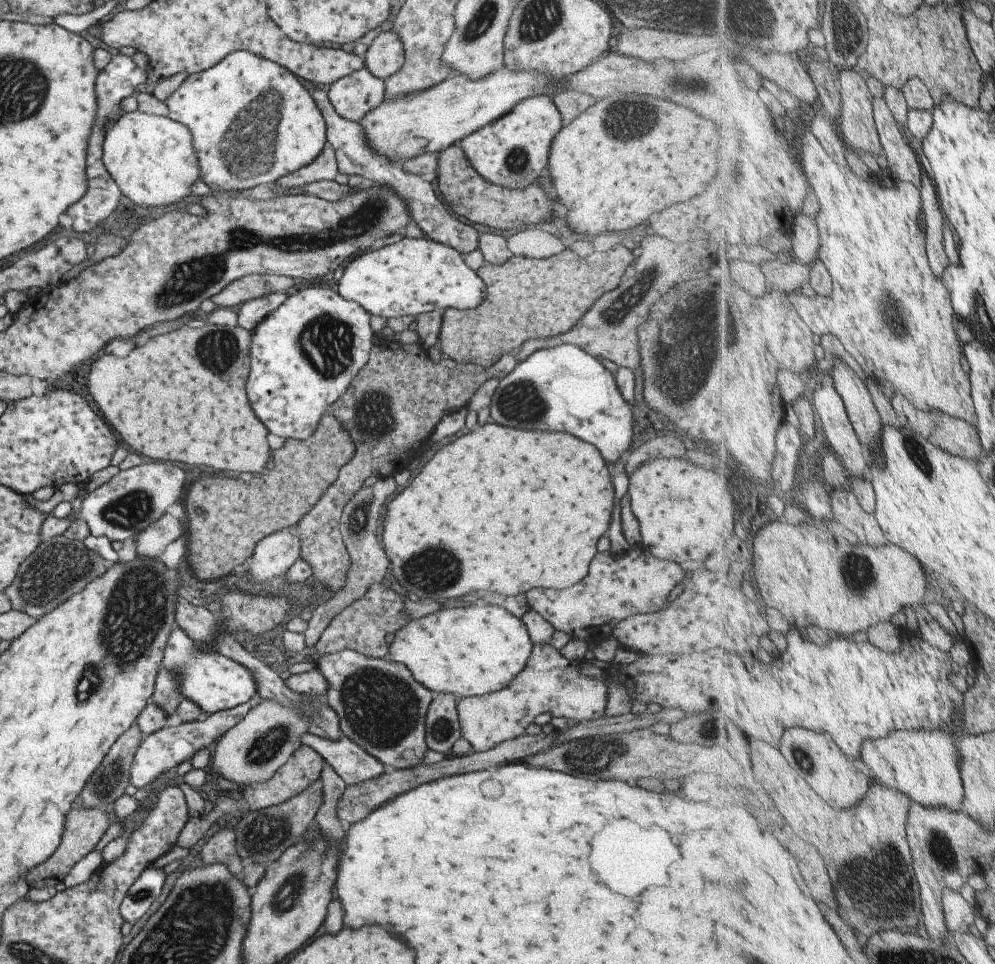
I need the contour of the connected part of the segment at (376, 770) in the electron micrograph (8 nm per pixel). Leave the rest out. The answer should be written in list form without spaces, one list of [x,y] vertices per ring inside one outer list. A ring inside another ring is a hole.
[[[308,732],[302,736],[301,744],[318,752],[347,786],[372,781],[385,774],[382,762],[366,753],[344,734],[336,741]]]

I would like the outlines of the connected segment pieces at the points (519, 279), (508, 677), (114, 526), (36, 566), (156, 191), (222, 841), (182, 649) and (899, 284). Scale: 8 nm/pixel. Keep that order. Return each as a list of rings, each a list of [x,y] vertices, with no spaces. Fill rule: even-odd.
[[[621,243],[602,252],[604,258],[600,252],[598,256],[596,252],[586,252],[586,256],[588,254],[592,254],[590,264],[596,268],[596,274],[592,274],[592,270],[588,274],[584,256],[569,248],[560,256],[550,256],[550,260],[512,255],[502,265],[486,262],[477,271],[488,290],[482,304],[474,309],[450,308],[442,312],[439,341],[443,359],[488,368],[498,362],[502,354],[518,348],[526,338],[548,338],[569,332],[606,292],[619,286],[626,268],[634,260],[630,250]],[[580,266],[586,272],[580,272]]]
[[[443,606],[430,615],[411,619],[395,633],[395,640],[389,646],[391,660],[404,664],[414,679],[434,694],[456,694],[456,699],[488,695],[504,689],[522,670],[533,650],[532,640],[521,618],[500,606],[466,606],[448,608]]]
[[[144,462],[139,466],[121,470],[106,484],[90,492],[84,500],[80,513],[74,519],[68,519],[68,522],[84,519],[93,537],[105,536],[111,542],[123,543],[125,540],[134,540],[166,514],[169,506],[179,503],[180,496],[184,492],[184,484],[186,484],[186,474],[180,466],[170,462]]]
[[[59,534],[51,540],[41,542],[36,551],[21,565],[12,585],[3,593],[11,600],[11,609],[27,613],[38,620],[74,594],[81,592],[92,580],[105,574],[110,566],[111,562],[86,548],[79,539],[69,540]]]
[[[136,111],[122,115],[103,139],[103,162],[110,177],[123,196],[146,209],[150,206],[168,206],[190,194],[190,188],[199,178],[197,153],[189,129],[169,117]]]
[[[227,826],[218,830],[202,850],[202,861],[204,865],[212,863],[225,863],[233,876],[242,880],[245,876],[244,866],[241,856],[238,853],[237,834],[234,830],[229,830]]]
[[[176,626],[170,634],[163,659],[163,668],[177,677],[179,694],[194,702],[205,716],[237,708],[257,693],[257,685],[250,672],[238,662],[218,653],[209,653],[193,642],[184,630]]]
[[[808,122],[804,130],[806,132],[799,148],[799,160],[821,201],[821,214],[818,217],[821,250],[818,258],[830,270],[835,288],[833,294],[827,297],[816,294],[808,298],[799,292],[788,294],[794,309],[800,314],[802,308],[820,308],[806,324],[810,324],[812,332],[819,337],[830,335],[830,332],[836,334],[846,349],[856,356],[865,376],[878,379],[882,384],[904,394],[921,410],[937,409],[977,426],[979,415],[973,398],[973,383],[970,374],[966,374],[962,368],[965,346],[956,326],[959,317],[950,290],[942,278],[934,276],[932,272],[926,250],[926,234],[918,224],[918,216],[923,212],[920,188],[907,181],[896,188],[883,186],[878,179],[866,182],[826,152],[818,136],[810,130]]]

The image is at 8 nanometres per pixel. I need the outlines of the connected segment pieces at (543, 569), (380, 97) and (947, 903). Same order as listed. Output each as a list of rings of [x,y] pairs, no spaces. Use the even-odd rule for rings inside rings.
[[[497,423],[478,425],[470,434],[464,434],[460,438],[456,438],[454,442],[450,442],[444,448],[440,448],[428,462],[426,466],[418,472],[418,476],[410,482],[410,486],[403,487],[404,490],[400,492],[389,504],[386,506],[386,517],[382,520],[386,521],[384,524],[384,530],[382,530],[382,549],[386,554],[386,557],[391,561],[391,570],[394,573],[394,578],[406,589],[409,597],[418,599],[420,601],[432,601],[436,603],[438,600],[454,600],[454,598],[460,598],[468,592],[480,592],[480,590],[488,590],[488,592],[500,592],[500,594],[506,594],[506,596],[512,596],[512,594],[518,594],[518,592],[526,592],[536,588],[536,586],[552,590],[568,589],[574,586],[578,580],[582,580],[586,574],[588,574],[588,566],[590,566],[590,560],[596,556],[596,546],[598,546],[598,540],[606,534],[606,530],[610,528],[610,520],[612,520],[612,511],[615,505],[612,496],[614,496],[614,486],[612,486],[612,478],[610,478],[610,470],[606,466],[606,462],[602,460],[602,454],[598,452],[598,448],[590,446],[588,442],[582,442],[580,438],[574,438],[570,434],[564,434],[564,432],[530,432],[530,430],[512,430],[512,428],[504,428],[503,425]]]
[[[362,68],[337,82],[327,94],[339,116],[360,123],[361,118],[385,100],[385,82]]]
[[[951,889],[945,891],[944,909],[945,920],[952,933],[967,933],[975,928],[976,914],[970,902],[959,891]]]

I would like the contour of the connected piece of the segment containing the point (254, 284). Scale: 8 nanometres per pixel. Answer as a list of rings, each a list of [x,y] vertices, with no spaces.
[[[247,275],[228,284],[210,299],[217,307],[236,307],[276,292],[285,294],[296,282],[294,278],[281,275]]]

